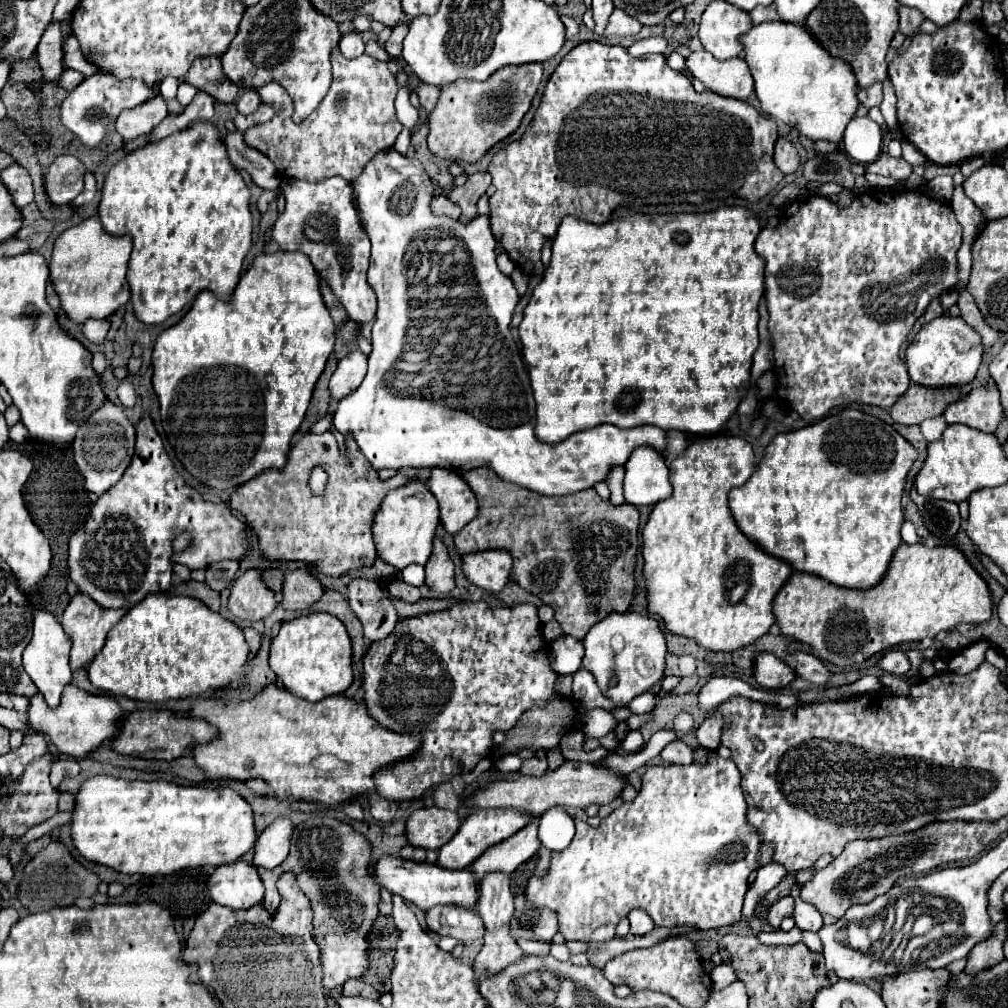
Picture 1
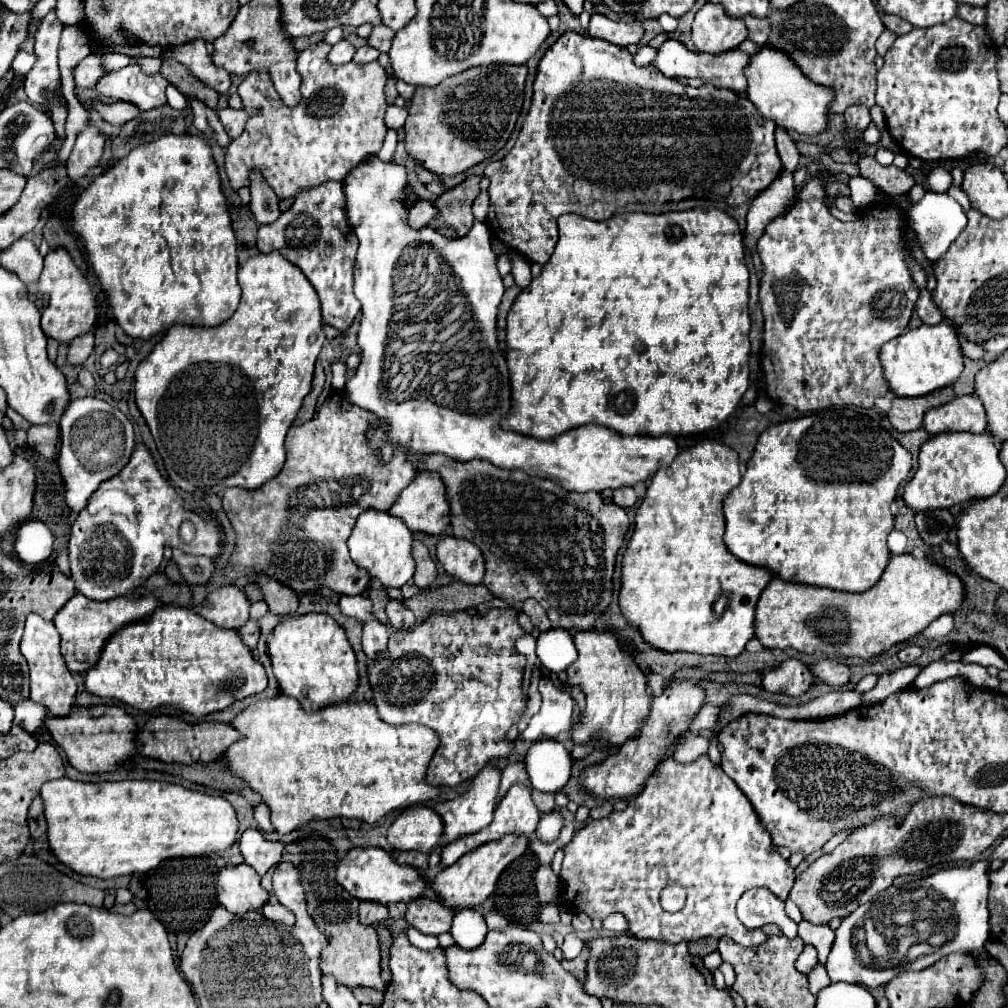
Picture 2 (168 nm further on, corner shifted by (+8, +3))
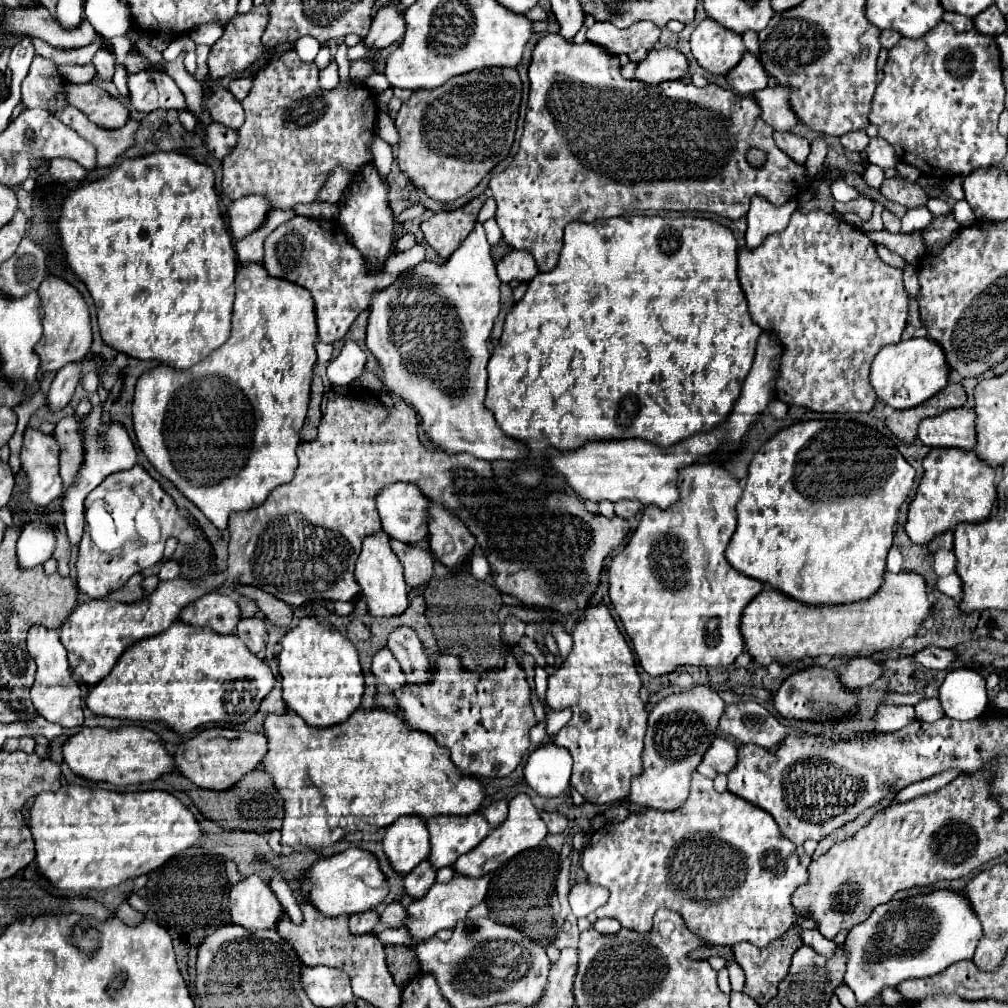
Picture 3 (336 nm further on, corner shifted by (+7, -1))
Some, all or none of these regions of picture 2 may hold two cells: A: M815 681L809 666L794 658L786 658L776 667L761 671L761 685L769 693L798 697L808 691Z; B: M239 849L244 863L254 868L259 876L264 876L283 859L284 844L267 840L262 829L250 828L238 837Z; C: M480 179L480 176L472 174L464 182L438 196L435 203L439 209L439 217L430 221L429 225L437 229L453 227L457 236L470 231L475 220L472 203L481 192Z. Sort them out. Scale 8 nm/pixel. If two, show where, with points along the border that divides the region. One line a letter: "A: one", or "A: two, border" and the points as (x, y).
A: one
B: one
C: one

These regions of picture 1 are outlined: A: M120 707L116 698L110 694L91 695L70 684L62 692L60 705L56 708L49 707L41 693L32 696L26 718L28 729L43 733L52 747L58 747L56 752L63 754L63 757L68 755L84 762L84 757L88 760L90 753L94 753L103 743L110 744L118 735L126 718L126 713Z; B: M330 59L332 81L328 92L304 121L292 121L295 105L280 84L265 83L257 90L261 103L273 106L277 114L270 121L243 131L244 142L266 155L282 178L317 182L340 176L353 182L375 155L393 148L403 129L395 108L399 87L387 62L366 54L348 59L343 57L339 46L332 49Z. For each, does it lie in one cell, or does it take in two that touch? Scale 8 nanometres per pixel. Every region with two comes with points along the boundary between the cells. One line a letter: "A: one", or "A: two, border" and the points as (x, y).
A: one
B: one

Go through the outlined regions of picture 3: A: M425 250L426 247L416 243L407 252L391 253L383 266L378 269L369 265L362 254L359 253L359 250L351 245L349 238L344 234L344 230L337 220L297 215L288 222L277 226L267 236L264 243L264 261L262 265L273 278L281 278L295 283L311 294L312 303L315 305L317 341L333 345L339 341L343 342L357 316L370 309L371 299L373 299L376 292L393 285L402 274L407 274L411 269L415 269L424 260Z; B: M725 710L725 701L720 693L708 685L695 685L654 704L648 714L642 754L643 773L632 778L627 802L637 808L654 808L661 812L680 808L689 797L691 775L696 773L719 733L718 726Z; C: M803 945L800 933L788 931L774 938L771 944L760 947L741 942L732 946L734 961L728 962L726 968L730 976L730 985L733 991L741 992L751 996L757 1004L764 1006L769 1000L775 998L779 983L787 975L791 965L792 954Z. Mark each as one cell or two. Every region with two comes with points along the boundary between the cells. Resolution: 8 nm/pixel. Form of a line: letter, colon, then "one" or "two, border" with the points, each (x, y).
A: one
B: one
C: two, border (733, 961), (744, 973), (744, 990)

